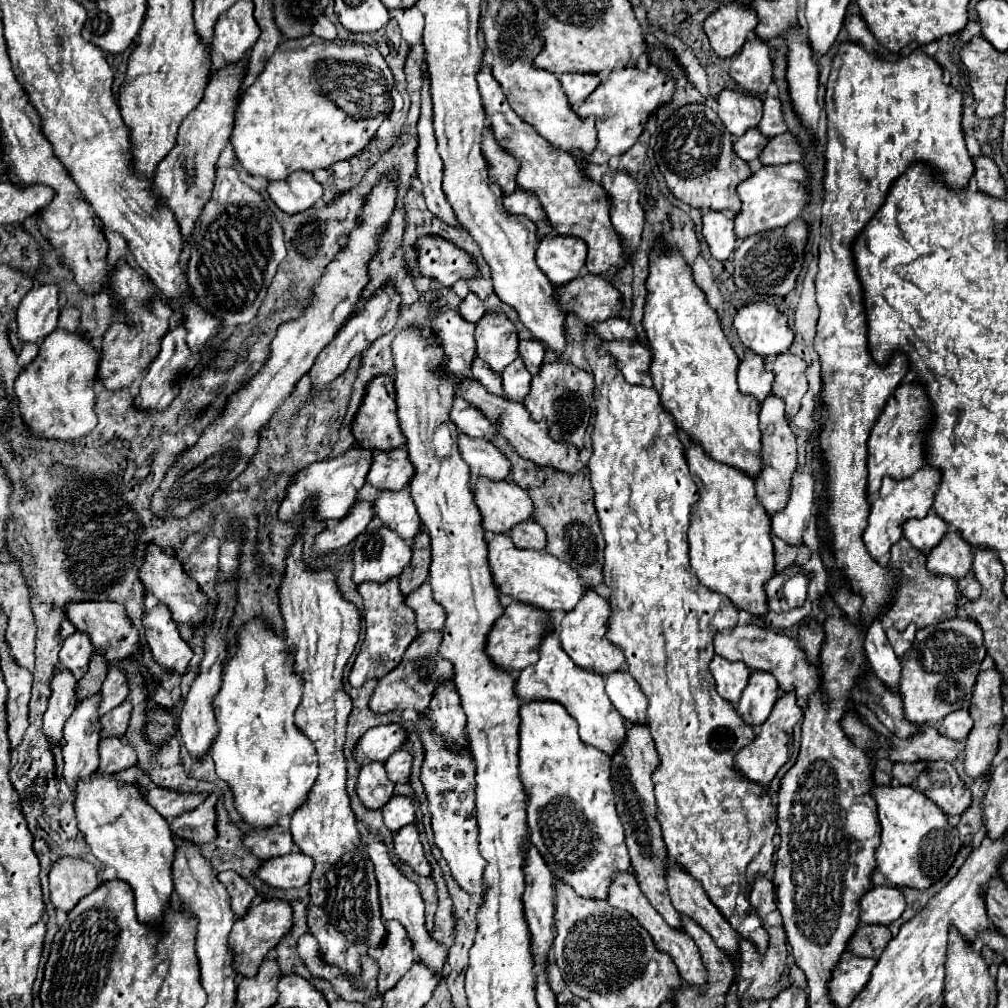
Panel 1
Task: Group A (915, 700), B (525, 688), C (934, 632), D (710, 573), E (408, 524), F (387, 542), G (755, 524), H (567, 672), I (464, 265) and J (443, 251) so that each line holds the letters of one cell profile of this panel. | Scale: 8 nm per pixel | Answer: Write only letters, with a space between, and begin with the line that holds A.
A C
B H
D G
E
F
I J

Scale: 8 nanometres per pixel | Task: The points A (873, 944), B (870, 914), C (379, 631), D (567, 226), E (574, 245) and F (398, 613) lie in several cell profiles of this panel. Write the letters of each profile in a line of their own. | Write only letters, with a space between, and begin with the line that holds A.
A
B
C F
D
E

